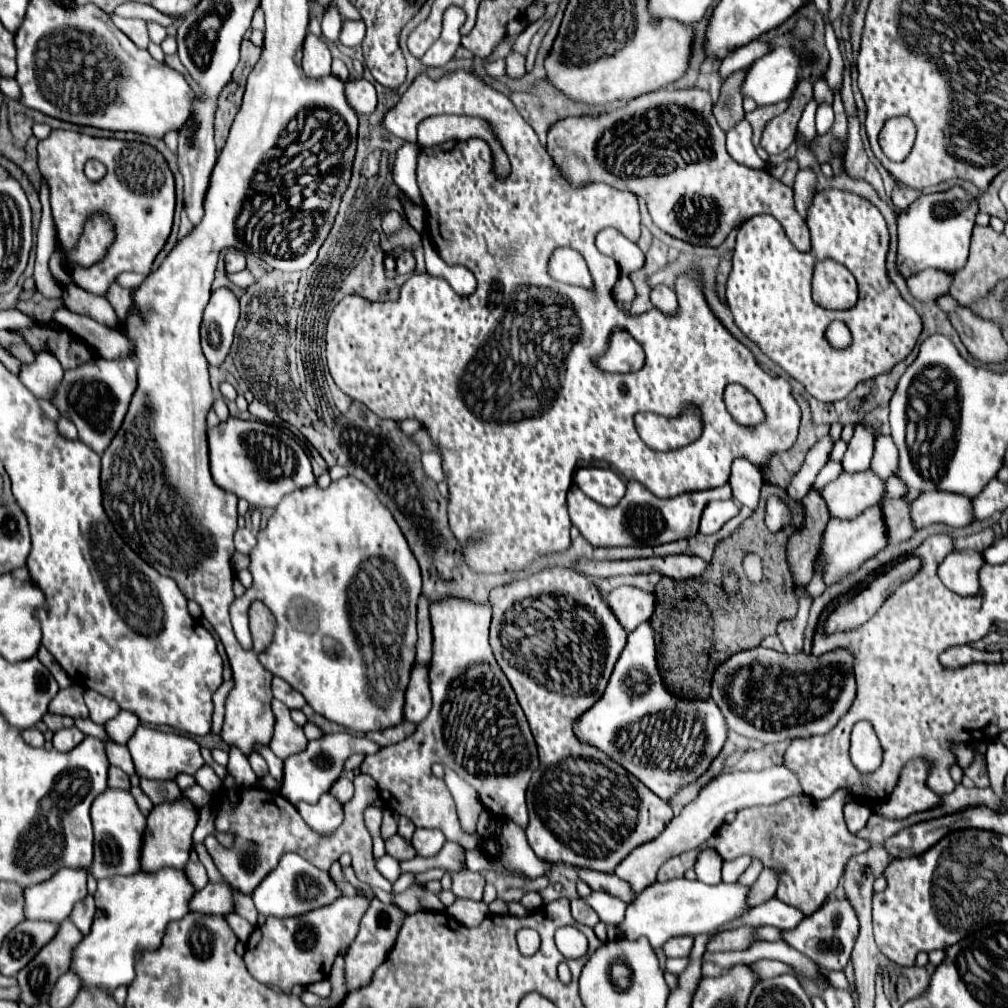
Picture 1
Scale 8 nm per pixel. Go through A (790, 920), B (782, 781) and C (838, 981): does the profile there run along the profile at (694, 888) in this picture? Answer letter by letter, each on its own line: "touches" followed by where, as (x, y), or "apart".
A: touches (738, 918)
B: touches (646, 886)
C: apart

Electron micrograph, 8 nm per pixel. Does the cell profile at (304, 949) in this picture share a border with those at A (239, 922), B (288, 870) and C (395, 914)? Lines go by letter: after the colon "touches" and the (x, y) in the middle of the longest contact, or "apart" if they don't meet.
A: touches (250, 934)
B: touches (306, 912)
C: touches (359, 927)

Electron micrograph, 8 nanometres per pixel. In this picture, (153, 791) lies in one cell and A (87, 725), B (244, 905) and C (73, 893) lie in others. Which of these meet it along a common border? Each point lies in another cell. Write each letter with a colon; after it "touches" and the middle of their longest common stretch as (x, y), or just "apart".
A: apart
B: apart
C: apart

